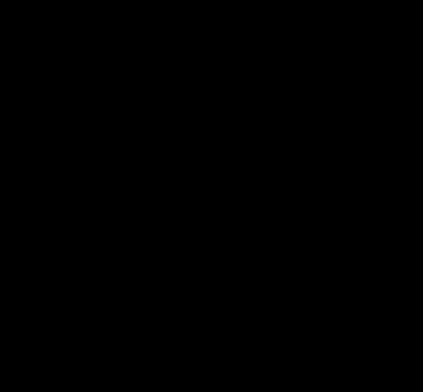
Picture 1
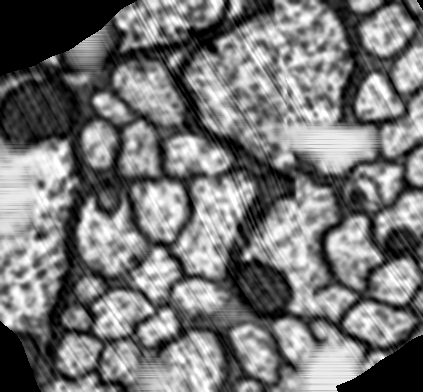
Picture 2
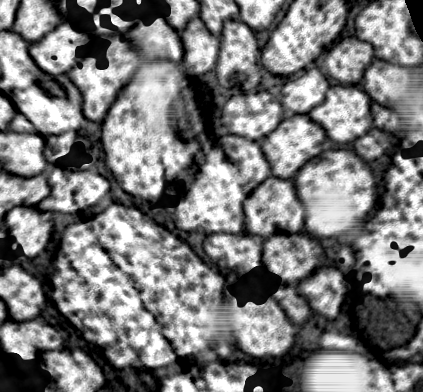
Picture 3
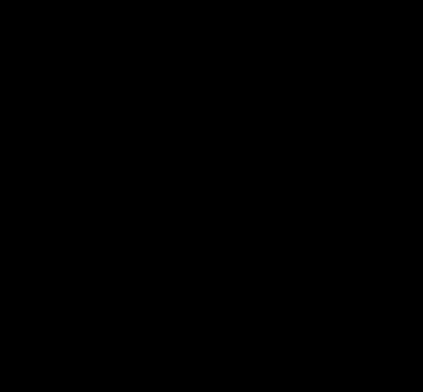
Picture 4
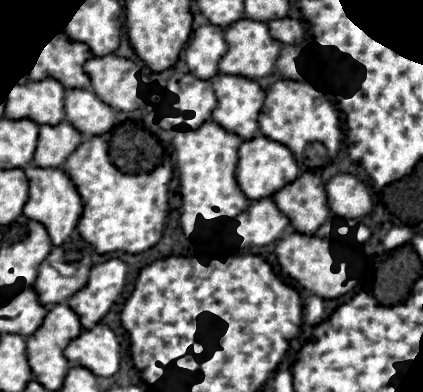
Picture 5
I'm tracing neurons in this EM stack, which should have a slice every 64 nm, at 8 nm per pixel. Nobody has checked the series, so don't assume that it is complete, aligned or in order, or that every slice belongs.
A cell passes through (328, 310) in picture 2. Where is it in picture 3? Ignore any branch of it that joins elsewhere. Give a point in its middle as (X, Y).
(155, 38)

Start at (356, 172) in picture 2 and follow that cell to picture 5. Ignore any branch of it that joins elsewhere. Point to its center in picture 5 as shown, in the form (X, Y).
(51, 289)

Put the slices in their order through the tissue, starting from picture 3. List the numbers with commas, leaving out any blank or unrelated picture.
3, 5, 2

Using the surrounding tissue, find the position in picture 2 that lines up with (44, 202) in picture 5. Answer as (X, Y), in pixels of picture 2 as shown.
(359, 261)

